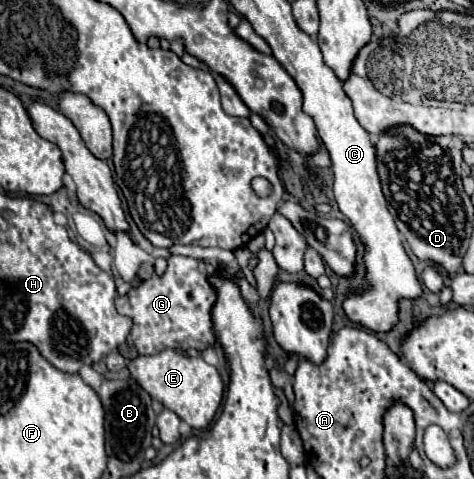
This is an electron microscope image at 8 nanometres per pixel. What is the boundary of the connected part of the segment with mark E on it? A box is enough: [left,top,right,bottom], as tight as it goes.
[129,350,223,430]

